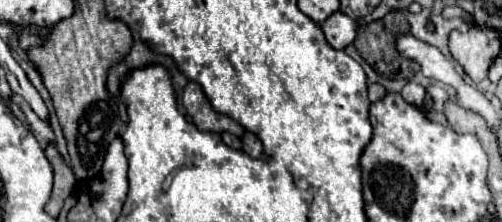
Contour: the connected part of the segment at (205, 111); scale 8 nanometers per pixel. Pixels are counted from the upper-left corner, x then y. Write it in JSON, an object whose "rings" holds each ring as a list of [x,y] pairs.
{"rings":[[[190,80],[186,86],[184,86],[184,92],[182,92],[182,106],[186,108],[188,116],[192,118],[192,122],[198,126],[198,130],[202,132],[222,132],[222,130],[228,130],[232,134],[236,134],[238,138],[244,134],[244,128],[232,120],[230,116],[226,114],[220,114],[216,112],[208,98],[204,96],[202,92],[202,86],[196,84],[194,80]]]}

